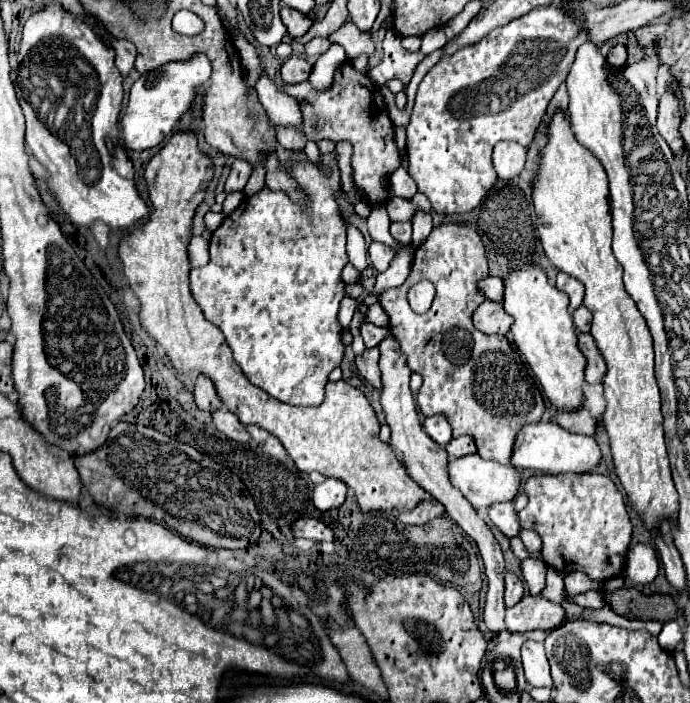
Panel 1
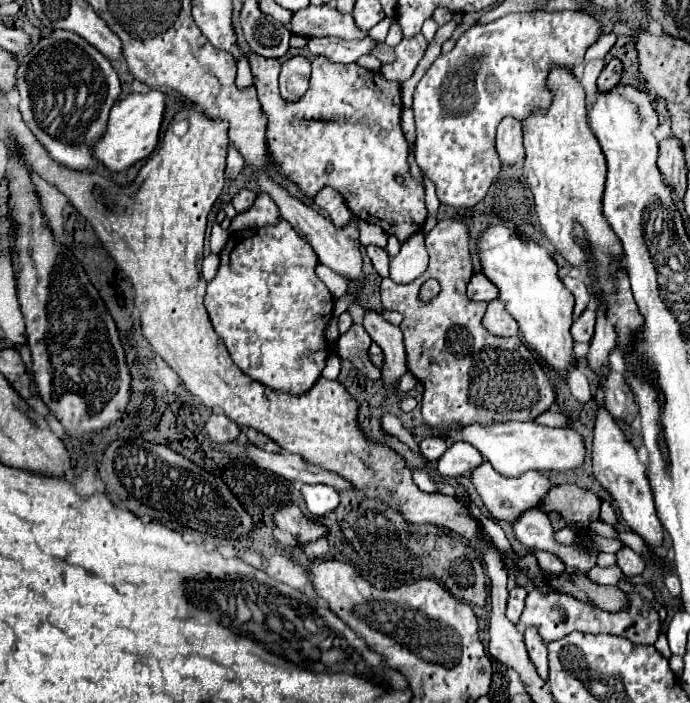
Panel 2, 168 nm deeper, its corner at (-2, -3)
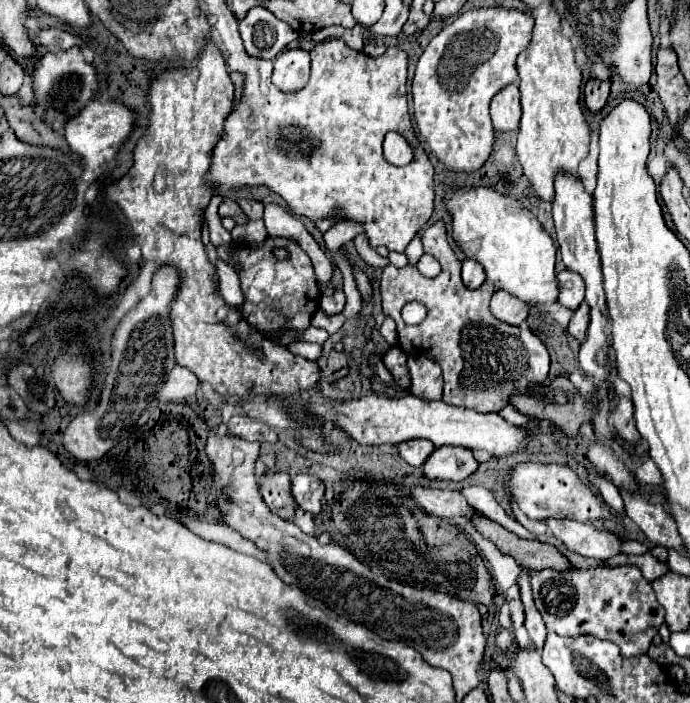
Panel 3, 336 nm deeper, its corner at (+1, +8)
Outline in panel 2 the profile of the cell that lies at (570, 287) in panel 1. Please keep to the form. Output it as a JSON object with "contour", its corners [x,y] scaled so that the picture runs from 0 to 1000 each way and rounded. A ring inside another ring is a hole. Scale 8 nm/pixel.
{"contour":[[[819,393],[816,395],[816,404],[822,407],[822,413],[828,413],[828,418],[833,421],[833,441],[830,441],[830,450],[839,452],[842,444],[851,438],[854,427],[857,427],[857,418],[854,418],[854,410],[845,398],[839,395],[830,395],[830,393]]]}

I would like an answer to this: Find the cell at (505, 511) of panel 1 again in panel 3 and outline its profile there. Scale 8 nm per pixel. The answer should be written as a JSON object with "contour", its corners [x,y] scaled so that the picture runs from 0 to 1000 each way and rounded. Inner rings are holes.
{"contour":[[[788,738],[788,744],[823,784],[843,792],[881,795],[899,784],[899,767],[881,755],[864,755],[849,744],[823,738]]]}

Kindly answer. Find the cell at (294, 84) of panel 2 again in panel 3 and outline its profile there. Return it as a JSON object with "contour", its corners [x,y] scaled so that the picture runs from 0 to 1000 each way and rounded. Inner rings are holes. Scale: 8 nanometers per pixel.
{"contour":[[[417,70],[397,84],[394,118],[406,129],[435,129],[449,110],[449,75],[441,70]]]}

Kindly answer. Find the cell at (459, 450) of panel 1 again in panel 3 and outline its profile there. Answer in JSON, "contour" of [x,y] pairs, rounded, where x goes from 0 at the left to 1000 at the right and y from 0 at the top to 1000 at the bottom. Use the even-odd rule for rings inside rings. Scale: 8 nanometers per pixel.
{"contour":[[[635,636],[612,664],[612,673],[623,681],[670,684],[687,673],[693,656],[678,636]]]}

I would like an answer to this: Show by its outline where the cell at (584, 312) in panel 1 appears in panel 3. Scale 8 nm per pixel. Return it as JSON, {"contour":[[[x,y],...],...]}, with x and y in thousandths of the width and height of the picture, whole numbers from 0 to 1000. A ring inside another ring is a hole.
{"contour":[[[841,431],[841,437],[832,442],[832,448],[826,454],[823,474],[832,477],[838,485],[846,485],[846,479],[849,479],[849,468],[852,468],[852,457],[855,457],[852,442],[855,442],[852,431]]]}

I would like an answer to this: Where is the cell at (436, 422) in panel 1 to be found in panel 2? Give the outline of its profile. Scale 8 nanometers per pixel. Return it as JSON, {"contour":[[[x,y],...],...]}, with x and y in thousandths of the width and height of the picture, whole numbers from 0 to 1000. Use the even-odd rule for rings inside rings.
{"contour":[[[610,626],[607,629],[607,643],[616,657],[633,657],[639,646],[648,640],[651,632],[642,632],[642,626]]]}

